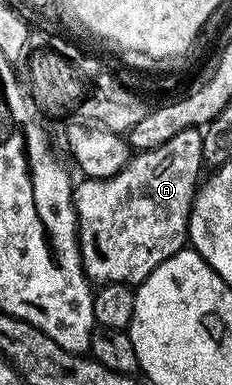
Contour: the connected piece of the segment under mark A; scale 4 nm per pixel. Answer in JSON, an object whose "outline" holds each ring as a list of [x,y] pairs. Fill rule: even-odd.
{"outline":[[[189,127],[176,133],[176,137],[168,137],[168,141],[164,141],[164,145],[156,145],[156,149],[131,154],[120,173],[107,179],[83,178],[82,184],[74,187],[78,248],[82,254],[82,268],[91,284],[143,283],[152,269],[187,246],[190,206],[194,203],[194,192],[200,186],[198,174],[202,170],[202,131],[197,127]]]}

